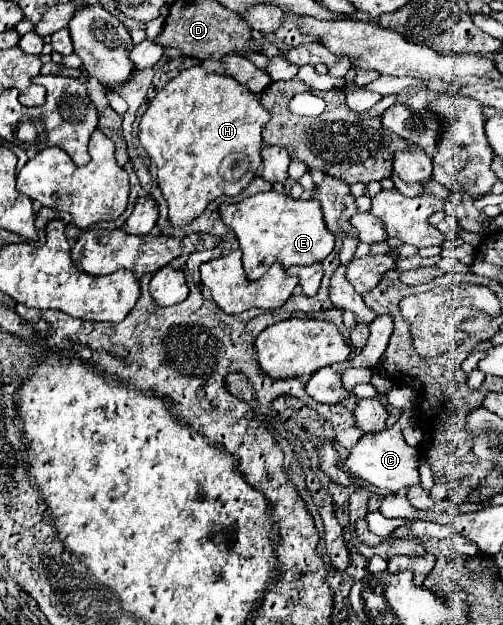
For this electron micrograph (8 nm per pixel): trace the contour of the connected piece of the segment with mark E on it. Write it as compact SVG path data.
M261 192L237 204L221 204L219 214L237 234L239 248L243 250L243 268L249 280L261 278L275 262L283 268L309 266L333 252L335 236L327 230L321 206L315 198L293 200L285 194Z

